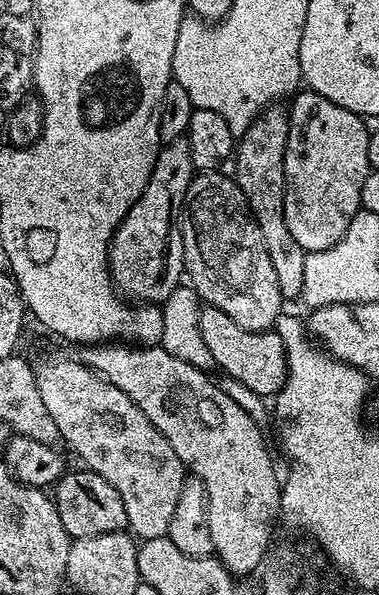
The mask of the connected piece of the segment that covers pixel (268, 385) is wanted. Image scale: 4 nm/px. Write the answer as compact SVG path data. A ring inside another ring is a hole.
M205 305L199 317L199 333L203 333L203 345L207 345L207 353L211 353L216 370L225 371L221 373L239 381L239 385L247 385L251 393L262 397L276 396L283 389L284 379L288 375L288 361L284 343L273 329L243 329L243 325L235 325L235 321L231 321L223 309Z

